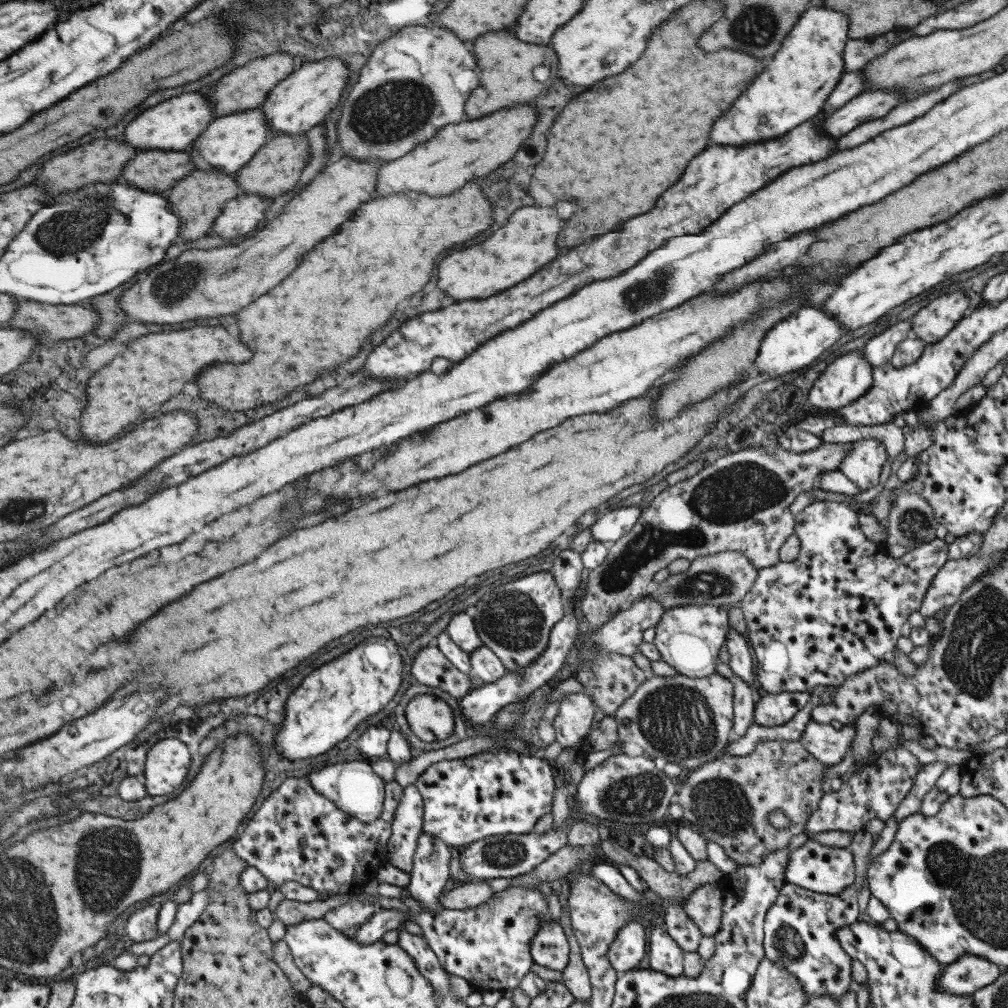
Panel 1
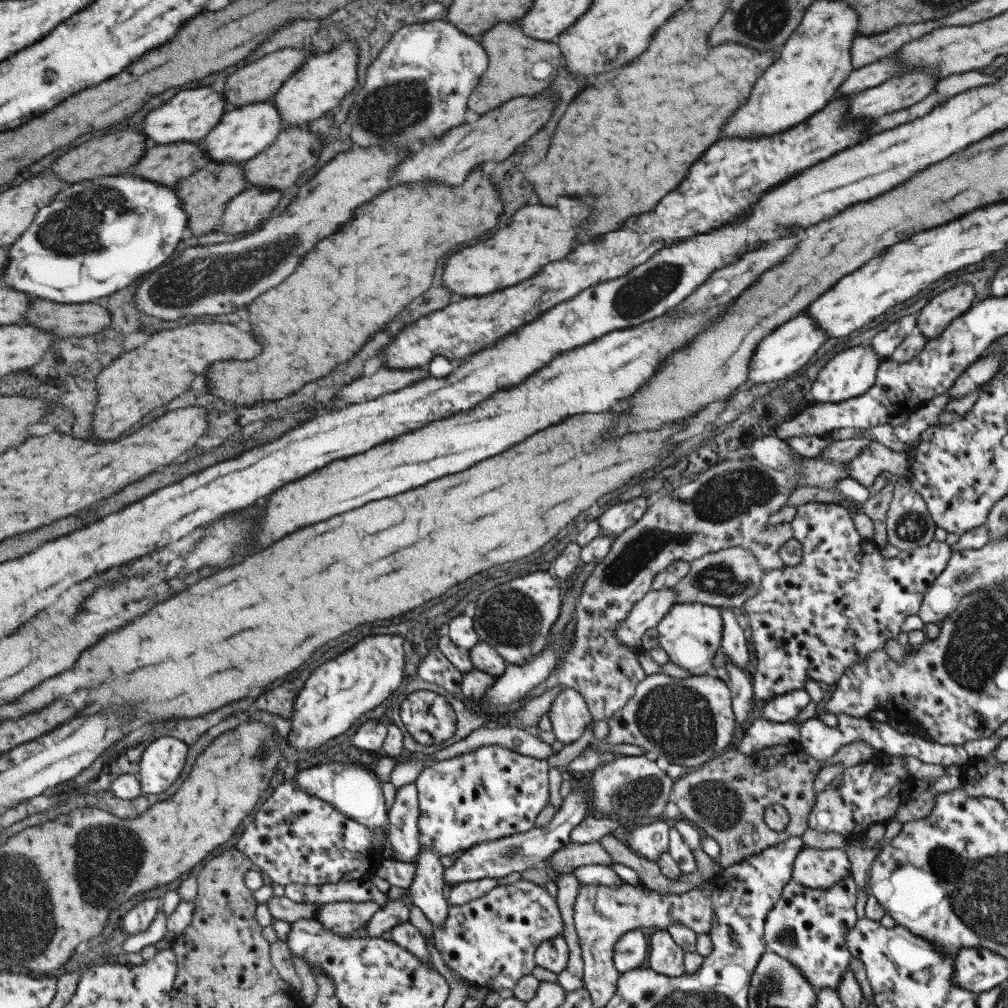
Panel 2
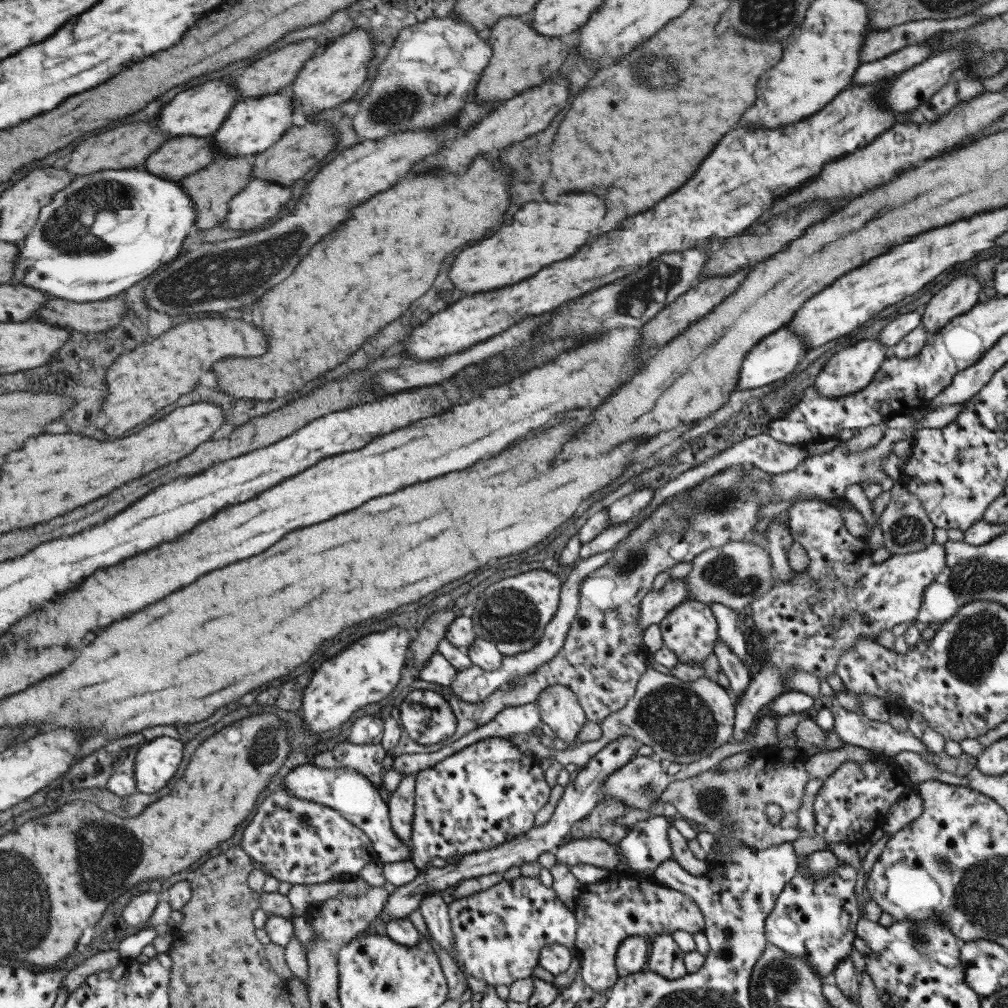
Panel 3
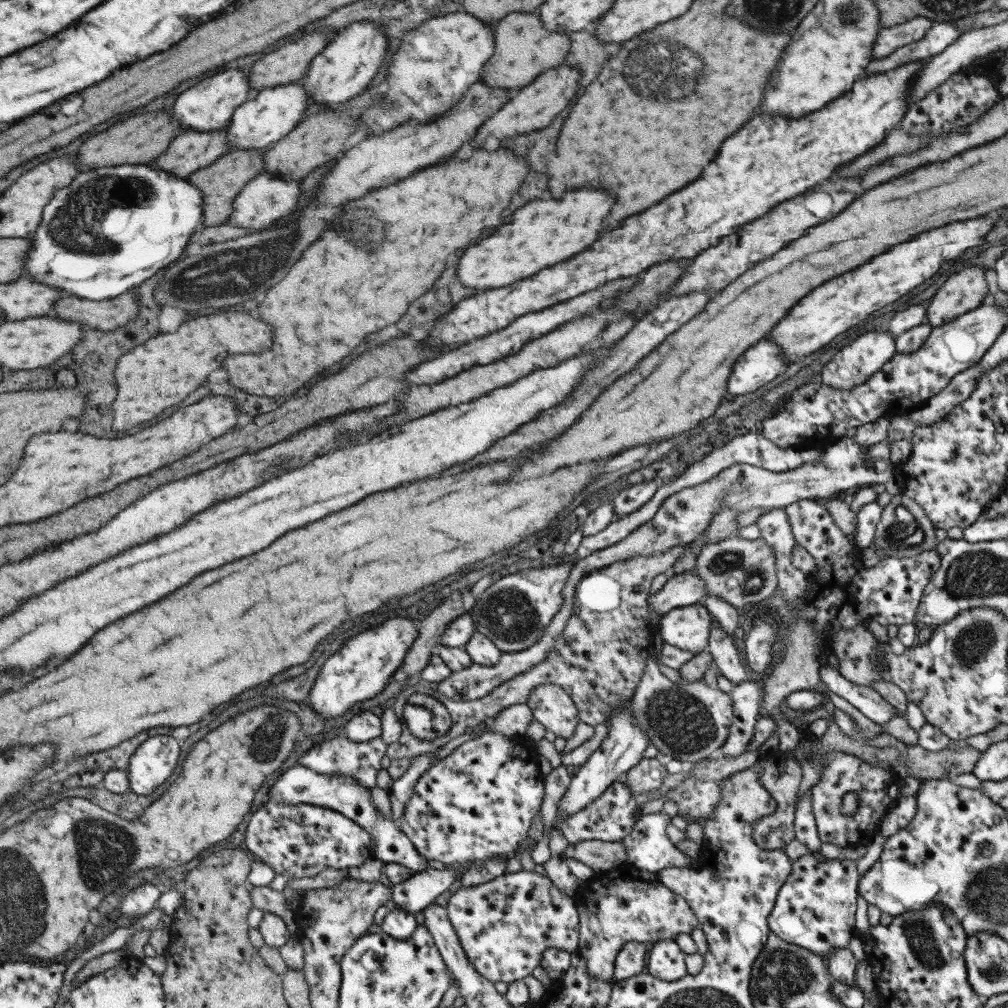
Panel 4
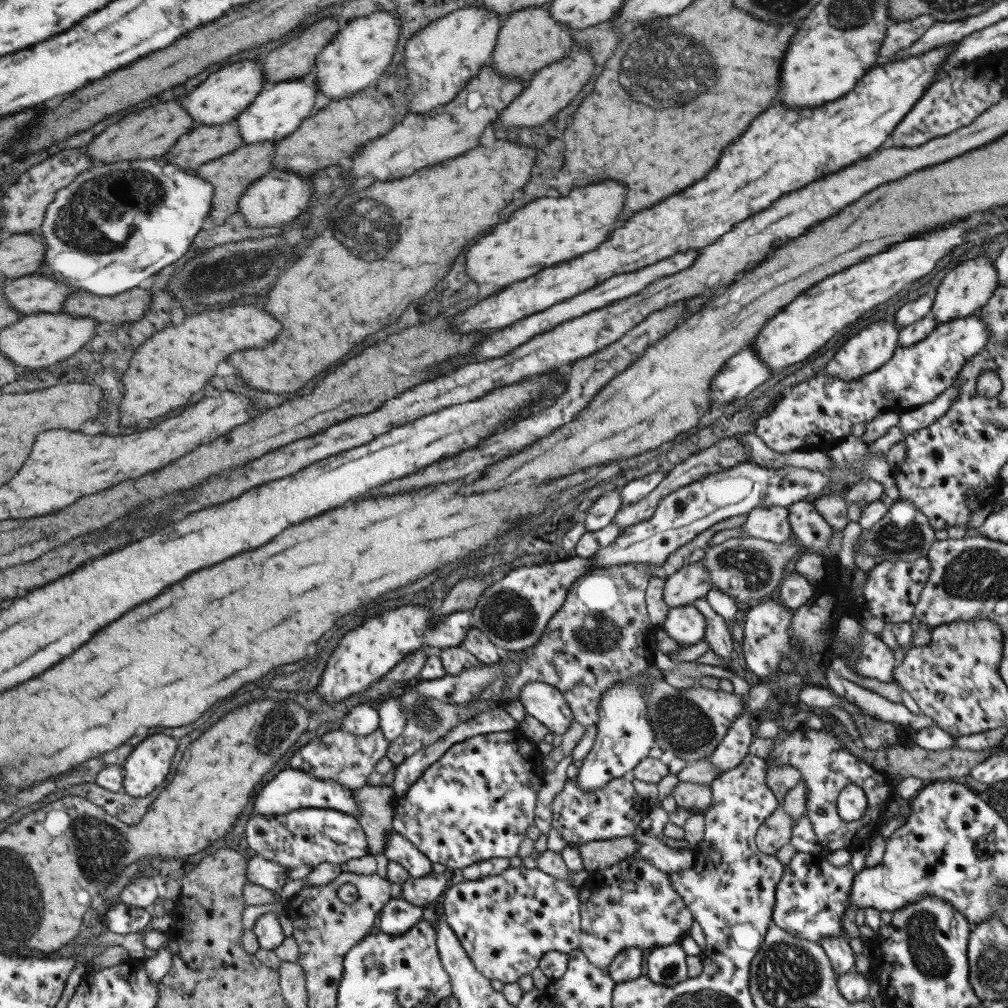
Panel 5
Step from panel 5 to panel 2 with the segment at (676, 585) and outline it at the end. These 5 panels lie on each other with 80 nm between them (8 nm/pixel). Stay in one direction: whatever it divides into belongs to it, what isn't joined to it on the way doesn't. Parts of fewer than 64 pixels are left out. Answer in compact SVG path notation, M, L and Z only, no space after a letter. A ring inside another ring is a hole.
M669 589L650 590L645 593L633 604L625 621L616 628L615 636L618 641L632 649L638 648L642 633L651 627L657 627L663 616L674 605L675 597L676 593Z

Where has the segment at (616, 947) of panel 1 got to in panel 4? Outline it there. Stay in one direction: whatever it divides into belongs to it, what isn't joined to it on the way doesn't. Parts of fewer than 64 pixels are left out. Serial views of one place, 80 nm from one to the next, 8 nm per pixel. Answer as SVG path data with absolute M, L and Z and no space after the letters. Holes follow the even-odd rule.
M626 942L615 955L612 970L612 982L623 981L630 976L641 973L645 966L645 950L643 942Z

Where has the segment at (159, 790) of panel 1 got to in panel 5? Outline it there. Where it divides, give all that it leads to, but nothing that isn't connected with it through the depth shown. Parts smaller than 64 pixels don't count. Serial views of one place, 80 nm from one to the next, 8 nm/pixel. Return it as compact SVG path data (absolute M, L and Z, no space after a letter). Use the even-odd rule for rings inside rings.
M163 734L138 742L121 768L121 790L135 798L149 799L166 782L175 746L175 740Z

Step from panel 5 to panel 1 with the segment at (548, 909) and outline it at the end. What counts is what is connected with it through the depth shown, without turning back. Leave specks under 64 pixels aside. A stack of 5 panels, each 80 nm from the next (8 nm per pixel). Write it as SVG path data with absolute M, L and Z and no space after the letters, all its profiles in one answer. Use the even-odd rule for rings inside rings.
M505 887L494 892L482 905L472 909L422 910L413 915L398 896L371 896L380 908L399 909L421 928L427 946L437 957L440 966L449 974L464 978L472 991L512 990L521 977L533 966L529 954L530 940L538 931L540 916L550 920L547 903L535 887Z

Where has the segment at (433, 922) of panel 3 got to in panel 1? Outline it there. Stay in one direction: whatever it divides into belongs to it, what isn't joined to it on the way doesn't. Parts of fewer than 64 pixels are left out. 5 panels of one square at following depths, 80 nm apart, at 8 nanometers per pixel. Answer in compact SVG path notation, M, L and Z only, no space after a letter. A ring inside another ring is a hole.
M422 832L417 839L412 856L412 869L405 889L418 901L422 910L441 910L438 901L450 878L447 863L453 848L445 846L438 838Z

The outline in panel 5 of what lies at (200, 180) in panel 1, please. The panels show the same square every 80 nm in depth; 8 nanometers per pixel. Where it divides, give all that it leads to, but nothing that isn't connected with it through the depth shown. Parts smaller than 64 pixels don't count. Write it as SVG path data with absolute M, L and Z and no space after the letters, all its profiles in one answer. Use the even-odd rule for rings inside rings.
M275 141L243 144L233 152L199 165L195 172L215 190L211 199L211 216L216 226L226 222L228 216L238 211L238 202L243 191L254 181L265 176L272 168Z

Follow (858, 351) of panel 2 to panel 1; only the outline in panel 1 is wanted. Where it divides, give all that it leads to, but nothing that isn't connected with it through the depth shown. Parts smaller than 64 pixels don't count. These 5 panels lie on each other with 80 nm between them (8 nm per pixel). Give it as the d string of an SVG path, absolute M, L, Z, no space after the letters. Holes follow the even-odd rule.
M861 350L848 352L835 358L829 366L823 369L823 372L817 377L807 394L807 400L811 406L819 410L829 412L835 409L841 409L851 404L855 399L862 397L867 389L872 385L872 366L861 353Z

